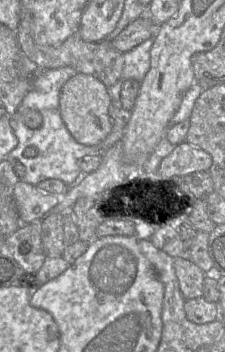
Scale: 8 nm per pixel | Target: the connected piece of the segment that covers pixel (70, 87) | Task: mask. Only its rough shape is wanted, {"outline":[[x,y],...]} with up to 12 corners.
{"outline":[[78,72],[58,109],[78,143],[97,146],[112,130],[108,88]]}

